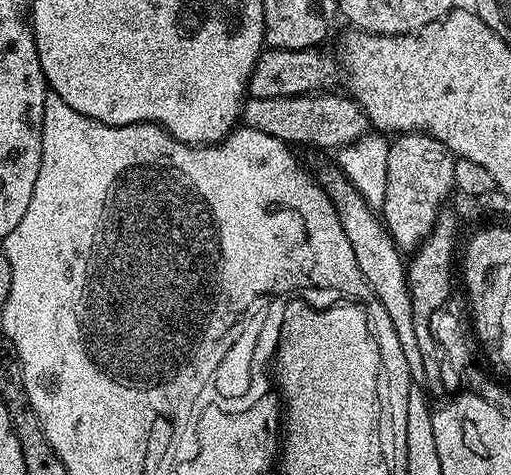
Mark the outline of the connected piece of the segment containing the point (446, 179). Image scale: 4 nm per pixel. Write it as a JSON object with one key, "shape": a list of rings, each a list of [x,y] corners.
{"shape":[[[404,132],[390,141],[381,218],[401,253],[414,252],[439,221],[444,211],[443,199],[452,195],[455,186],[453,166],[456,159],[440,140],[426,132]]]}

